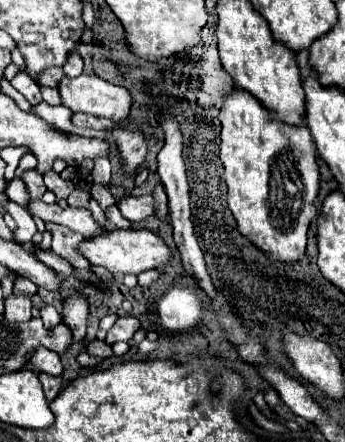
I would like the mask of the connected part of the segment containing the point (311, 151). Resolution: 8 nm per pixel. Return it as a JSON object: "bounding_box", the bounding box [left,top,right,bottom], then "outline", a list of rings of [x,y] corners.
{"bounding_box":[218,87,320,261],"outline":[[[238,87],[224,97],[218,121],[222,125],[218,157],[224,165],[224,177],[228,185],[228,207],[234,213],[240,233],[246,235],[256,247],[260,247],[272,259],[300,261],[306,251],[308,225],[316,217],[314,199],[318,195],[320,181],[316,145],[306,123],[290,125],[280,119],[274,119],[270,109],[264,109],[264,105],[252,93],[242,91]]]}

